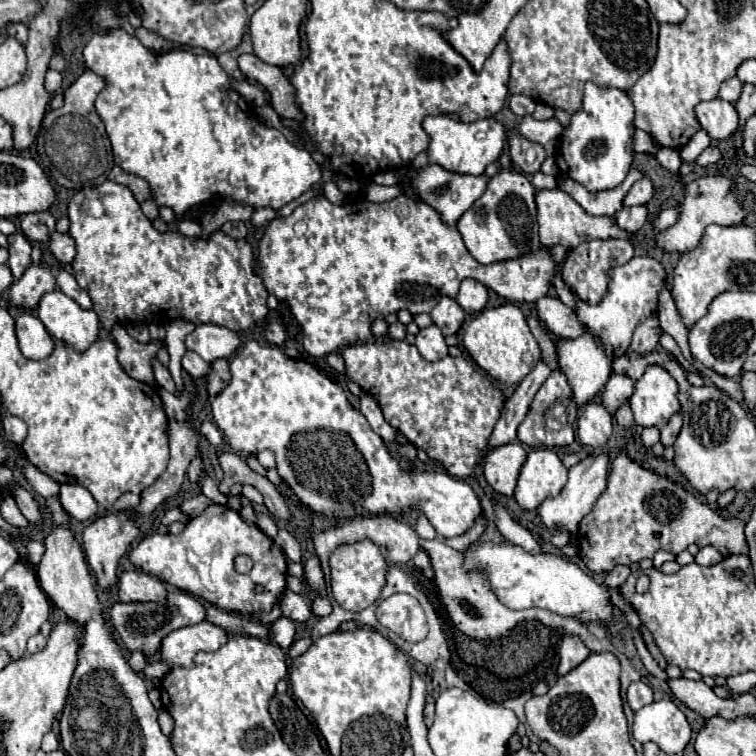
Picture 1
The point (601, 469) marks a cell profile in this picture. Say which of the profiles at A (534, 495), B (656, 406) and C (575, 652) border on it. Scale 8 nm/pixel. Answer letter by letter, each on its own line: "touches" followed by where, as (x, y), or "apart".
A: touches (557, 494)
B: apart
C: apart

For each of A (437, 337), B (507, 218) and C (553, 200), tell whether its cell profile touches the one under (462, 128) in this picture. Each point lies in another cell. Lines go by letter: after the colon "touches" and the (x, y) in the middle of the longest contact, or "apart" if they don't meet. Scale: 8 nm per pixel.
A: apart
B: touches (502, 151)
C: apart

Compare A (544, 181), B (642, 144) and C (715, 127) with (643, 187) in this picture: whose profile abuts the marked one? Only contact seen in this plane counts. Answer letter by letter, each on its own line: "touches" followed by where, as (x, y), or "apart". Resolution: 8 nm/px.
A: apart
B: apart
C: apart

